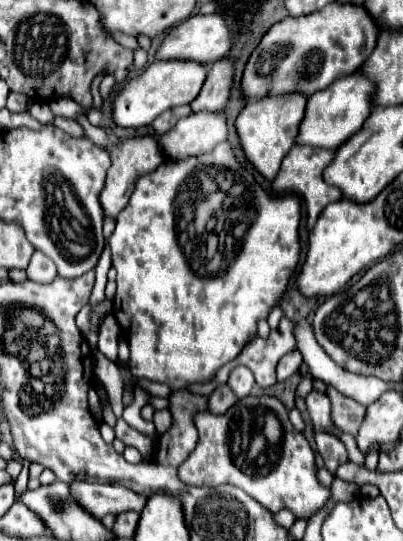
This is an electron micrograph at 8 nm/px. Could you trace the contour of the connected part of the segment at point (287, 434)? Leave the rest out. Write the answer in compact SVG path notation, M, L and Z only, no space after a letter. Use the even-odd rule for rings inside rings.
M248 396L238 400L222 416L214 416L210 412L196 412L194 424L198 428L200 440L190 458L178 468L178 476L182 482L192 486L232 484L242 488L248 496L258 500L272 514L286 508L296 516L296 520L310 520L330 500L330 488L322 486L322 482L316 476L318 468L308 440L290 424L288 410L278 398ZM266 410L268 414L278 418L282 428L280 438L270 438L264 432ZM252 440L256 440L258 444L264 442L266 448L250 448Z

